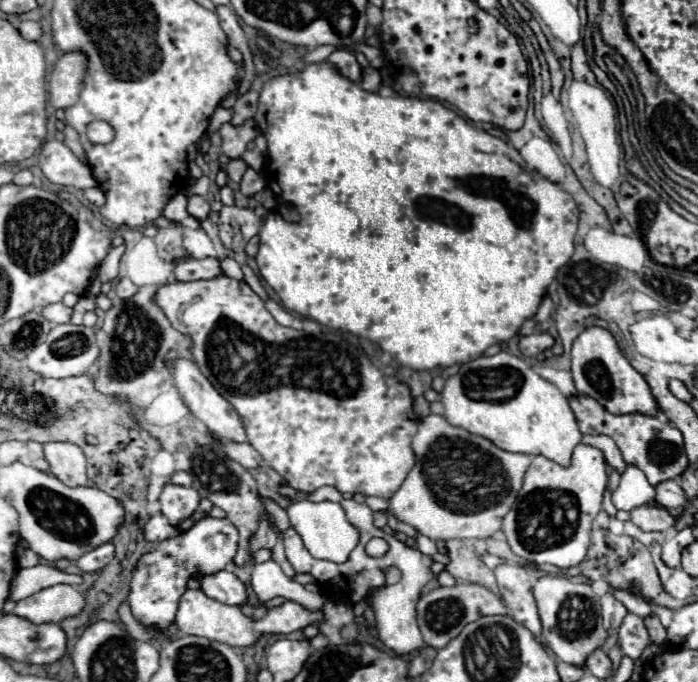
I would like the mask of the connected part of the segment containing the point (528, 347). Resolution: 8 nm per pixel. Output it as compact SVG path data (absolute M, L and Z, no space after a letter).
M541 332L541 334L531 334L531 336L523 336L521 342L519 342L519 348L523 352L523 356L527 358L535 358L537 354L549 350L551 346L555 344L553 336L547 334L547 332Z

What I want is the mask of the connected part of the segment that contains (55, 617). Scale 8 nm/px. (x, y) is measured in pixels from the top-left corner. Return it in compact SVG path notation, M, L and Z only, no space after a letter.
M55 584L43 588L33 596L19 600L13 608L13 614L27 618L33 624L63 622L65 618L79 614L83 606L85 606L85 598L75 586Z

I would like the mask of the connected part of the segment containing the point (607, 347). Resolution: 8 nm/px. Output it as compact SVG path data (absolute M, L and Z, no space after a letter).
M593 326L581 332L581 336L573 344L571 358L571 374L579 394L595 398L605 410L613 414L645 412L647 416L657 416L659 404L657 400L653 400L647 380L629 364L629 360L623 356L623 352L617 346L617 340L609 330Z

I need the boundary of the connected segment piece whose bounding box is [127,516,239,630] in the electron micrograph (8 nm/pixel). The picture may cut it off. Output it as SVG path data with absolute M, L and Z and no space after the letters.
M205 516L191 530L159 542L153 552L147 552L139 558L133 570L127 598L133 616L147 628L169 628L175 622L177 604L187 590L187 582L191 578L217 574L223 570L237 552L237 540L237 528L233 528L227 518Z

